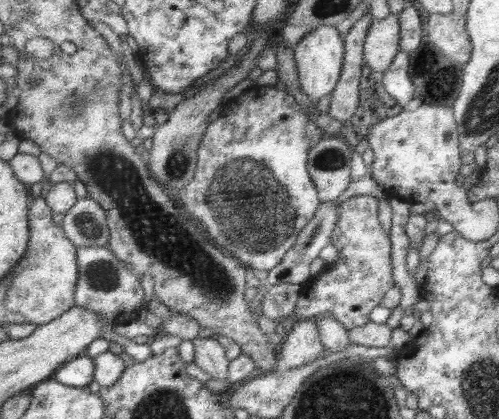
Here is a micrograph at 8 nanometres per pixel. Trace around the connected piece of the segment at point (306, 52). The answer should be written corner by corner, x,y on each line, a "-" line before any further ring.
319,25
311,33
307,33
293,48
299,75
299,87
307,97
313,101
319,101
321,97
329,95
337,85
343,69
343,57
345,53
344,37
333,25

